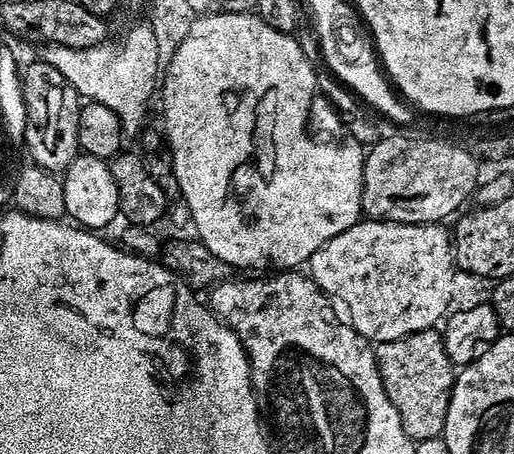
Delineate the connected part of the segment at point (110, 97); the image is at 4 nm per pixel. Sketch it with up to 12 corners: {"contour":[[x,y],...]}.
{"contour":[[109,42],[41,44],[78,97],[115,110],[121,129],[146,123],[149,68]]}

